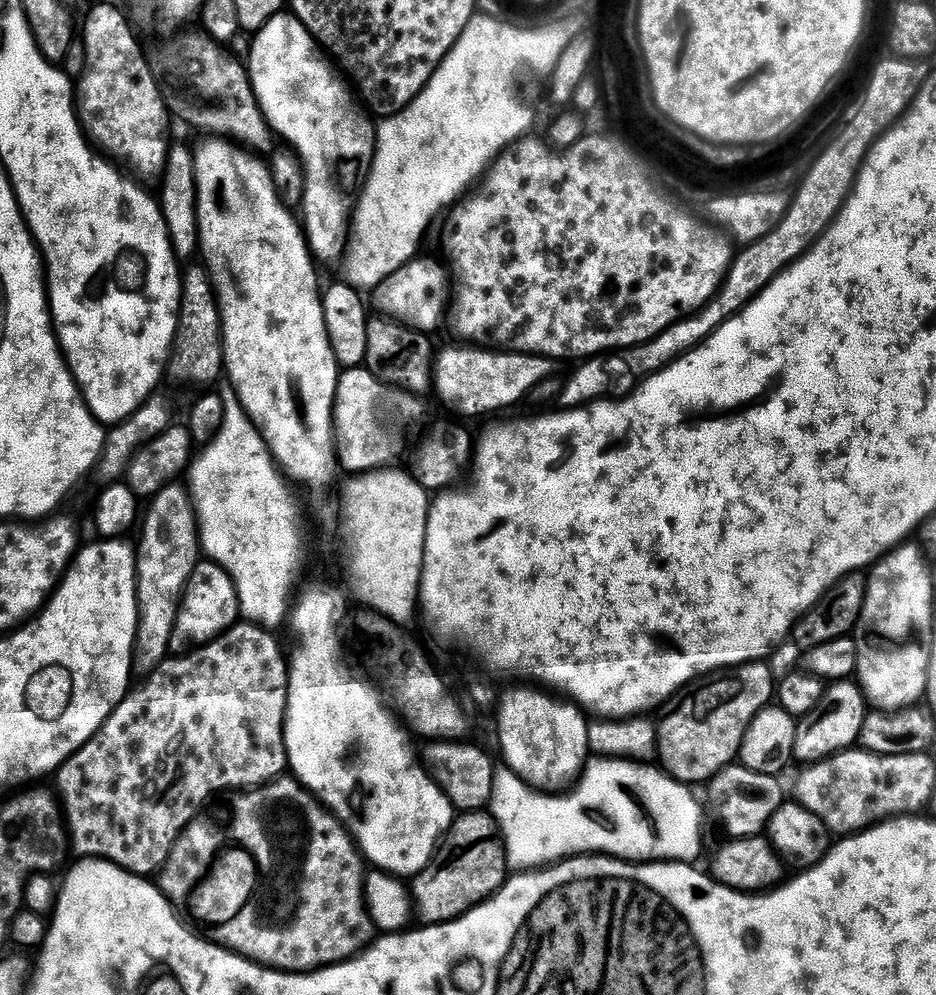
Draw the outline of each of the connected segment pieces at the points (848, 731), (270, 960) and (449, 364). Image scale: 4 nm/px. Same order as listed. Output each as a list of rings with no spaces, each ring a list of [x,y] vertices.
[[[851,679],[829,683],[818,706],[814,706],[810,714],[799,717],[794,734],[793,757],[797,761],[801,760],[801,765],[807,766],[827,760],[829,756],[837,756],[839,752],[849,751],[859,741],[862,722],[869,711],[859,683]]]
[[[295,778],[274,780],[271,784],[264,785],[263,788],[253,788],[237,795],[235,800],[236,805],[232,808],[232,825],[224,833],[215,832],[208,824],[194,822],[172,847],[170,858],[158,873],[158,887],[165,898],[172,903],[172,907],[182,906],[182,900],[188,894],[190,886],[192,886],[190,892],[200,894],[200,890],[204,888],[204,882],[208,882],[208,886],[210,886],[210,882],[214,882],[214,890],[218,890],[216,884],[220,882],[220,898],[236,898],[238,896],[236,892],[240,892],[240,888],[248,888],[248,884],[250,884],[252,888],[248,892],[248,912],[240,920],[240,940],[232,940],[228,951],[235,952],[238,956],[245,956],[247,960],[253,960],[255,964],[263,964],[265,968],[275,968],[281,972],[315,972],[318,968],[329,968],[331,964],[340,964],[344,960],[359,956],[374,940],[374,935],[372,936],[374,925],[363,897],[366,864],[347,831],[338,825],[336,817],[322,807],[312,793],[305,790],[300,781]]]
[[[460,346],[464,348],[444,348],[435,353],[431,365],[431,387],[436,396],[452,412],[460,416],[488,416],[503,408],[512,408],[523,396],[527,397],[542,380],[553,375],[554,364],[547,356],[530,356],[522,352],[489,350],[484,346]]]

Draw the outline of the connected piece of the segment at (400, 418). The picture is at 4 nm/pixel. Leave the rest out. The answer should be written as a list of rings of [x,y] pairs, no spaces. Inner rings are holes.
[[[367,367],[345,368],[336,387],[334,431],[336,455],[341,469],[348,474],[379,472],[387,469],[400,452],[408,448],[408,436],[420,428],[424,420],[424,404],[415,392],[382,382]]]

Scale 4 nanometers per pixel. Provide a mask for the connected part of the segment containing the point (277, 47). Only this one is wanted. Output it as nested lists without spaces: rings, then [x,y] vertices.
[[[281,14],[270,18],[270,22],[266,22],[266,26],[262,26],[251,40],[252,53],[246,59],[246,67],[248,76],[252,79],[254,94],[273,133],[279,139],[281,136],[293,148],[289,149],[304,169],[302,231],[309,249],[321,265],[328,264],[331,260],[339,261],[348,246],[352,214],[362,181],[372,169],[372,159],[376,153],[376,124],[368,121],[367,111],[360,112],[361,105],[357,97],[343,79],[340,81],[336,77],[337,69],[325,59],[316,39],[308,33],[306,26],[302,26],[297,16]]]

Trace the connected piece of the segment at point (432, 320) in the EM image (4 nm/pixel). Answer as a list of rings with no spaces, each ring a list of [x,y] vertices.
[[[417,258],[390,274],[390,278],[386,278],[374,290],[376,304],[380,307],[377,309],[383,315],[399,320],[408,328],[432,334],[443,320],[445,323],[446,313],[450,308],[450,272],[441,264],[436,260]]]

